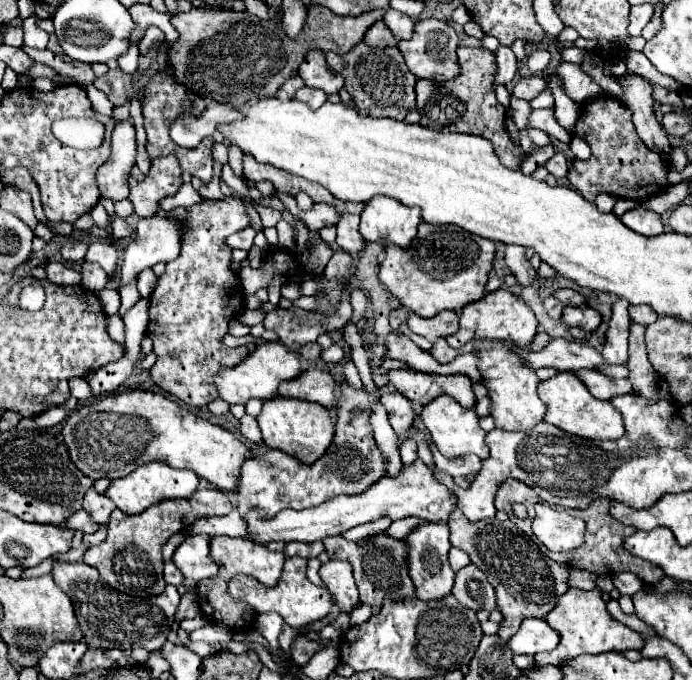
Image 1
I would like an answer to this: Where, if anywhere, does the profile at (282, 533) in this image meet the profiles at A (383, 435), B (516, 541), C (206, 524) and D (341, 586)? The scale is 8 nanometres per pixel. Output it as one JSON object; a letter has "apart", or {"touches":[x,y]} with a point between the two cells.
{"A":{"touches":[397,473]},"B":{"touches":[449,514]},"C":{"touches":[247,528]},"D":"apart"}

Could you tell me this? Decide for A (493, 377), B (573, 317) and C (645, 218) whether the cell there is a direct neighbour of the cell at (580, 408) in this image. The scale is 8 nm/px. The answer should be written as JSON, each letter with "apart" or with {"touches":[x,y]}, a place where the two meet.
{"A":{"touches":[541,399]},"B":"apart","C":"apart"}

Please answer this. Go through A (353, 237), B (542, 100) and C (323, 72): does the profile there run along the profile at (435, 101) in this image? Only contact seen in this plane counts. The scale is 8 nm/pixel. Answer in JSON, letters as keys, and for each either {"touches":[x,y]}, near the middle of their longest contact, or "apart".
{"A":"apart","B":"apart","C":"apart"}

